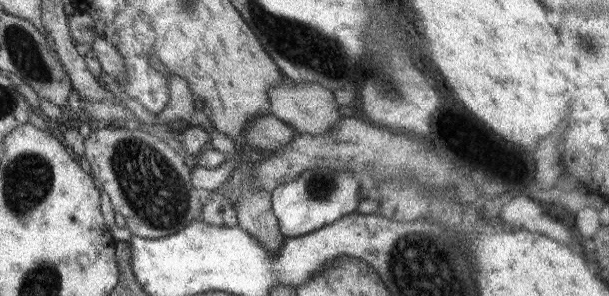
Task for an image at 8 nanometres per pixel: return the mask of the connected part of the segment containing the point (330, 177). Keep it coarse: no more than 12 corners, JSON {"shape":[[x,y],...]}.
{"shape":[[313,167],[271,192],[284,237],[354,212],[358,175]]}

